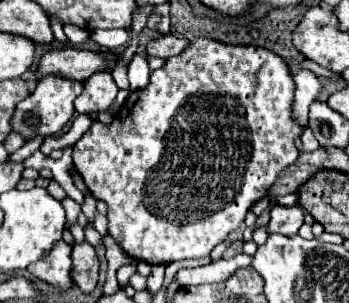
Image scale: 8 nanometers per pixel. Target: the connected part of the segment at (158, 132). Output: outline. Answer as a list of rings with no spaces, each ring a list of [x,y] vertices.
[[[198,37],[194,39],[186,51],[182,51],[178,57],[166,59],[164,67],[152,71],[150,81],[144,89],[132,91],[128,99],[124,101],[122,109],[118,111],[118,117],[110,125],[104,125],[100,121],[94,121],[92,127],[76,141],[74,145],[74,167],[82,175],[88,191],[104,201],[108,205],[108,233],[114,237],[114,241],[134,259],[146,261],[150,265],[154,263],[172,263],[178,259],[202,259],[208,257],[210,251],[228,239],[232,231],[236,231],[242,223],[246,213],[254,203],[258,203],[262,197],[268,197],[270,187],[278,181],[280,173],[290,167],[298,159],[298,149],[294,145],[294,139],[304,133],[304,125],[300,125],[292,113],[294,113],[294,93],[296,85],[292,81],[292,73],[286,65],[286,61],[264,49],[264,47],[254,47],[254,45],[230,45],[222,43],[210,37]]]

